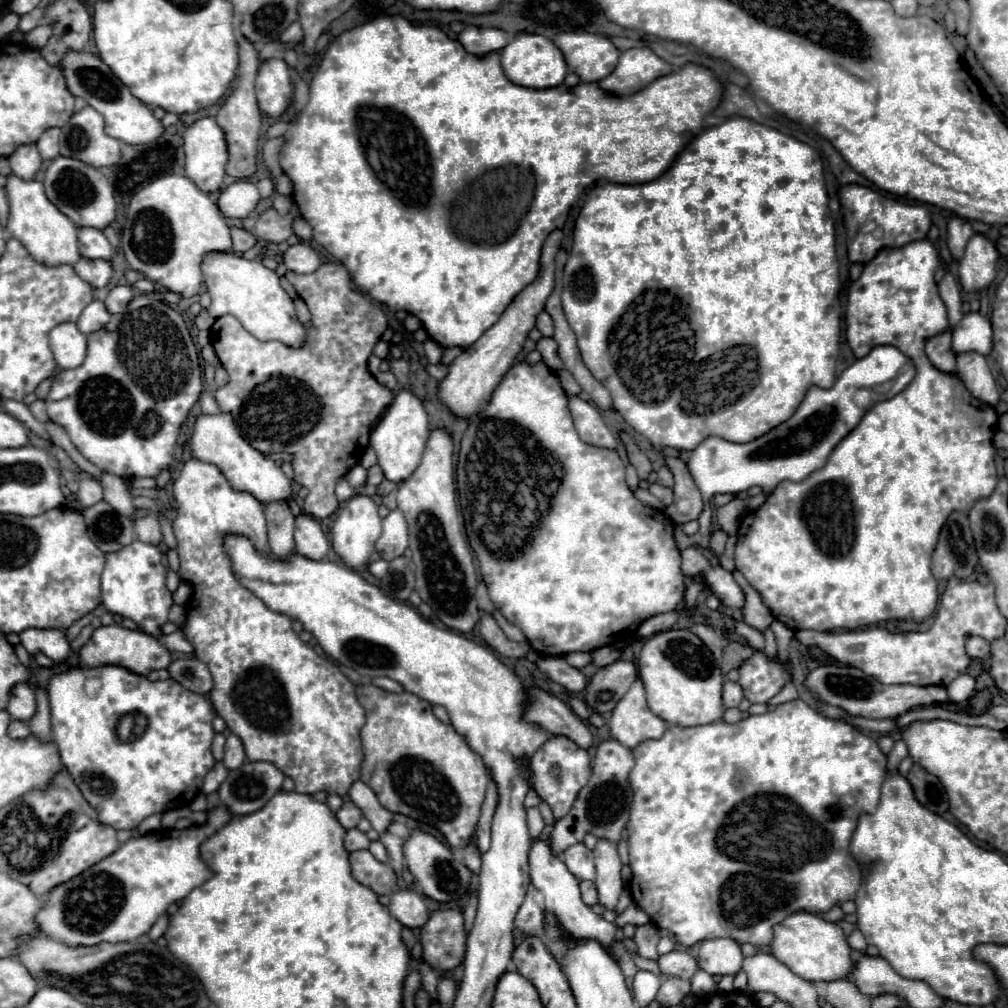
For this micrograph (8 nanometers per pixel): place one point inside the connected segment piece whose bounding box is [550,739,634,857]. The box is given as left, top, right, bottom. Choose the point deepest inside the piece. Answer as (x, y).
(602, 808)

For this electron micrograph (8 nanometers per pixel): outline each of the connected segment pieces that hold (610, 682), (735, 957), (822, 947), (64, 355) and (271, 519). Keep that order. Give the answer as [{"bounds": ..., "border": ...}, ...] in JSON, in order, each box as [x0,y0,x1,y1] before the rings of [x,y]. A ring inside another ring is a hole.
[{"bounds":[586,661,638,713],"border":[[[614,661],[612,665],[602,667],[588,683],[586,689],[586,705],[596,713],[608,713],[616,707],[616,703],[630,689],[634,679],[638,677],[636,665],[632,661]]]},{"bounds":[698,939,744,975],"border":[[[706,939],[700,943],[698,965],[710,975],[736,975],[742,969],[744,955],[732,939]]]},{"bounds":[770,913,854,983],"border":[[[792,913],[792,917],[786,917],[780,925],[776,925],[770,949],[778,961],[788,965],[788,969],[792,969],[798,977],[812,983],[846,979],[854,965],[850,959],[852,949],[848,947],[840,925],[828,923],[814,913]]]},{"bounds":[50,323,86,369],"border":[[[60,323],[50,331],[50,349],[60,369],[74,369],[86,357],[86,337],[74,323]]]},{"bounds":[264,503,296,559],"border":[[[270,503],[264,507],[268,521],[270,551],[276,559],[288,559],[296,553],[294,547],[294,515],[286,503]]]}]

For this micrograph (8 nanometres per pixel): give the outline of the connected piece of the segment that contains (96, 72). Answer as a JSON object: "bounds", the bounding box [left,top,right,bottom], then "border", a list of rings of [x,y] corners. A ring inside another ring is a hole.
{"bounds":[60,49,164,143],"border":[[[68,49],[64,59],[60,61],[60,69],[64,73],[68,91],[74,97],[82,97],[90,107],[94,107],[102,117],[104,117],[104,131],[110,137],[116,137],[124,143],[152,143],[156,141],[156,137],[160,137],[160,133],[164,131],[162,123],[152,115],[152,109],[148,105],[144,105],[142,101],[138,101],[130,89],[126,85],[122,85],[122,81],[112,75],[110,67],[94,53],[90,51],[74,51]]]}

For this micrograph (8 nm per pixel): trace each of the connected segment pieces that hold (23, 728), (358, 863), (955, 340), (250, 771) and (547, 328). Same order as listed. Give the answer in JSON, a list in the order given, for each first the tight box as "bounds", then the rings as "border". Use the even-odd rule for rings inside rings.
[{"bounds":[8,721,30,739],"border":[[[12,721],[10,727],[8,727],[8,735],[12,739],[24,739],[24,737],[30,735],[30,727],[24,721]]]},{"bounds":[350,851,396,895],"border":[[[354,851],[350,853],[352,877],[358,883],[370,887],[378,895],[388,895],[396,887],[396,875],[388,863],[380,863],[374,859],[370,851]]]},{"bounds":[952,313,992,355],"border":[[[968,313],[952,331],[952,351],[966,353],[966,351],[980,351],[982,355],[992,351],[992,325],[988,317],[980,313]]]},{"bounds":[218,761,284,815],"border":[[[246,761],[240,769],[230,771],[228,779],[220,785],[220,789],[218,789],[220,805],[226,805],[234,815],[254,813],[254,811],[262,809],[280,791],[282,781],[284,781],[284,773],[280,773],[280,769],[276,769],[272,763],[268,763],[268,761],[256,761],[256,763]]]},{"bounds":[536,311,554,337],"border":[[[542,311],[540,317],[536,319],[536,327],[538,327],[538,331],[540,331],[544,337],[552,337],[552,335],[554,335],[554,321],[552,321],[552,317],[550,317],[546,311]]]}]

